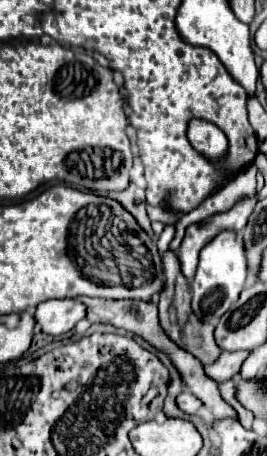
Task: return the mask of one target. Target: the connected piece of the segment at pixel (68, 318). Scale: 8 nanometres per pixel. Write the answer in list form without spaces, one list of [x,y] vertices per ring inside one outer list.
[[[49,299],[35,309],[35,321],[47,335],[63,335],[85,317],[85,305],[77,299]]]

